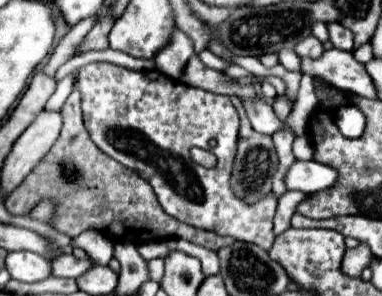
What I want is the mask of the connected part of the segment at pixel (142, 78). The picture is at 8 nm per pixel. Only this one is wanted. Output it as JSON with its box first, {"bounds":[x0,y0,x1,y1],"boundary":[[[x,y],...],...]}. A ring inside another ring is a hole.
{"bounds":[77,62,277,250],"boundary":[[[91,62],[91,64],[87,64],[87,66],[81,66],[79,72],[77,72],[77,82],[79,82],[79,90],[81,90],[83,124],[85,124],[87,132],[89,132],[89,136],[91,136],[91,140],[93,140],[107,156],[111,156],[113,160],[121,162],[123,166],[135,170],[141,178],[145,178],[145,180],[153,186],[153,190],[155,190],[155,194],[157,194],[157,198],[159,198],[159,204],[163,206],[163,210],[165,210],[167,214],[171,214],[171,216],[179,218],[181,222],[191,224],[191,226],[195,226],[195,228],[217,230],[217,234],[221,234],[221,236],[233,236],[235,240],[253,242],[253,244],[257,244],[257,246],[261,246],[261,248],[265,248],[265,250],[269,250],[269,248],[273,246],[273,242],[275,242],[275,234],[273,234],[273,214],[275,214],[275,206],[277,206],[277,196],[275,196],[273,192],[269,192],[267,196],[263,196],[263,198],[257,200],[255,204],[247,204],[245,200],[237,198],[235,192],[231,190],[231,182],[229,182],[229,180],[231,180],[231,170],[233,170],[233,162],[235,162],[235,154],[237,154],[239,114],[237,114],[237,110],[233,108],[233,104],[229,102],[229,100],[231,100],[229,96],[221,96],[221,94],[213,94],[213,92],[201,90],[201,88],[187,86],[187,84],[183,84],[183,82],[179,82],[179,80],[173,80],[173,78],[161,74],[159,70],[129,70],[129,68],[125,68],[125,66],[117,66],[117,64],[111,64],[111,62]],[[211,138],[217,140],[215,148],[211,148],[213,154],[217,156],[217,164],[215,164],[213,168],[203,168],[203,166],[199,166],[199,164],[193,164],[193,160],[191,160],[191,156],[189,156],[189,148],[191,148],[191,146],[199,146],[199,148],[209,150],[209,140],[211,140]]]}

